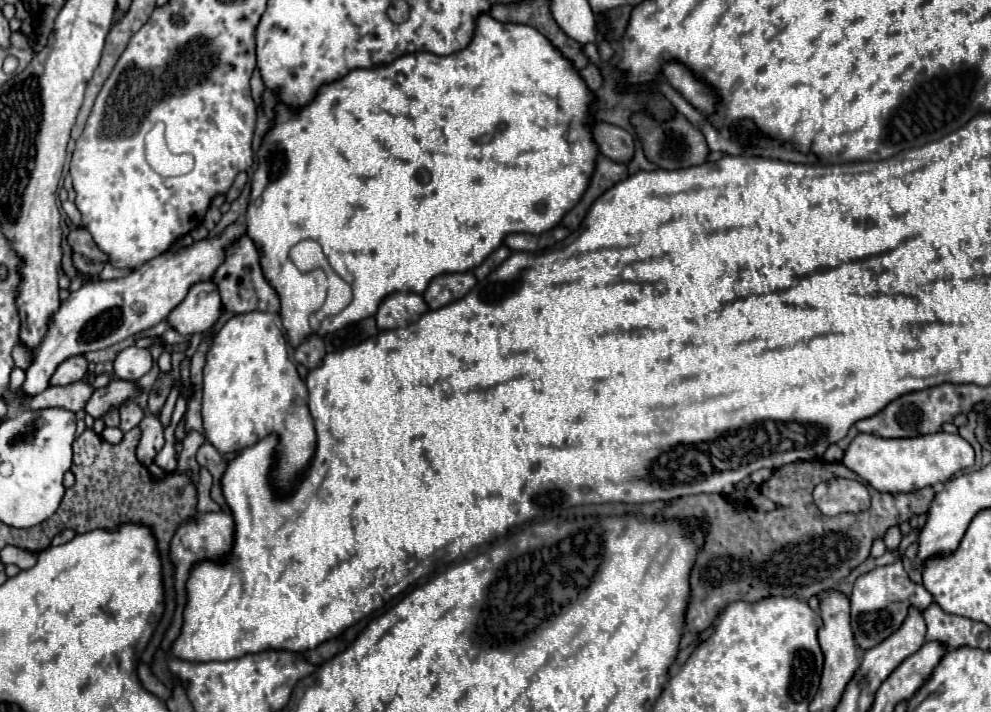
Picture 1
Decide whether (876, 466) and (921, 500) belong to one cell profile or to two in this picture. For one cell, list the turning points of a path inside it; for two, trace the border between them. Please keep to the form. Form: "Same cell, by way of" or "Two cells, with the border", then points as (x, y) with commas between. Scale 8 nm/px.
Two cells, with the border (871, 486), (875, 488), (875, 490), (878, 490), (879, 492), (889, 494), (916, 492), (917, 490), (922, 490), (923, 488), (933, 487)

